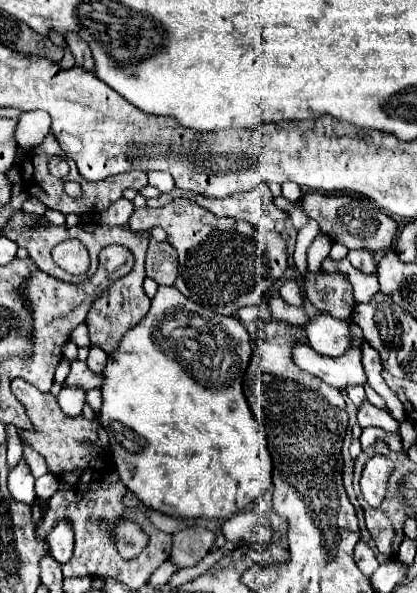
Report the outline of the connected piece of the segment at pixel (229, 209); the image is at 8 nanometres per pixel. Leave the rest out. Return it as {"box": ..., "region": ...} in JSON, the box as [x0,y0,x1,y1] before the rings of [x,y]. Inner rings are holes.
{"box":[147,183,287,225],"region":[[[265,183],[249,189],[249,191],[241,191],[241,193],[233,193],[225,199],[207,199],[203,195],[195,195],[191,191],[183,191],[183,189],[175,189],[171,193],[165,193],[157,199],[147,199],[149,207],[163,207],[165,203],[177,199],[177,197],[185,197],[195,201],[197,205],[205,207],[207,211],[219,215],[219,217],[233,217],[239,221],[247,221],[251,225],[259,223],[259,213],[269,215],[275,221],[285,221],[287,213],[281,211],[275,203],[273,203],[273,195],[269,191],[269,187]]]}

